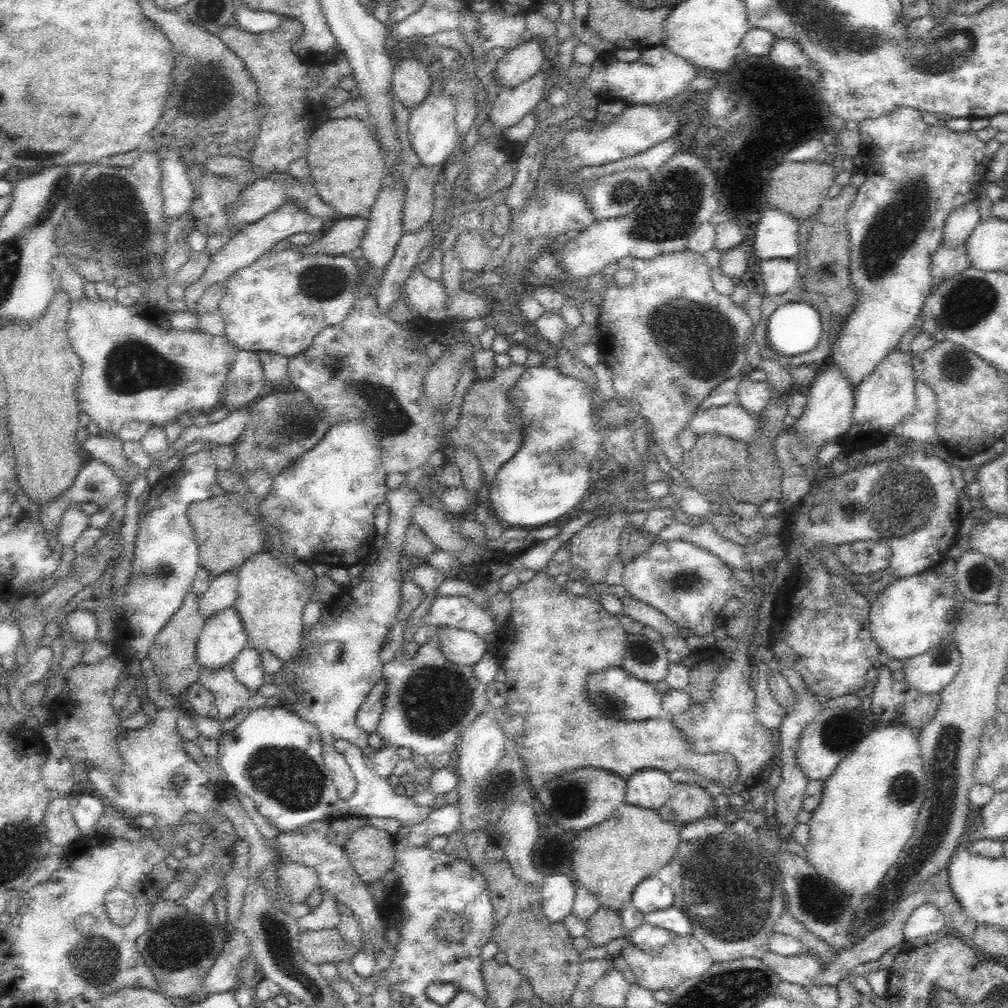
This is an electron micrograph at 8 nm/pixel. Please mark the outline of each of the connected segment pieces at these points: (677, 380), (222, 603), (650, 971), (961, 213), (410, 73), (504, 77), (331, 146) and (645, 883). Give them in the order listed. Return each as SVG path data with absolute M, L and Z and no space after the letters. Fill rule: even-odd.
M686 249L684 252L661 254L649 260L626 256L616 262L610 263L607 268L604 268L603 273L607 290L606 293L604 293L602 305L599 307L600 320L596 325L598 333L596 346L600 350L601 357L603 358L602 362L606 363L613 372L613 387L618 397L634 401L638 405L638 411L640 411L639 416L646 419L649 425L652 425L653 442L658 443L661 452L666 454L668 460L671 462L671 466L677 468L678 464L682 462L682 454L684 454L685 450L678 444L676 436L689 426L689 422L699 409L699 404L716 386L729 378L741 377L740 374L742 368L744 368L744 362L746 362L745 359L747 356L747 340L752 333L750 332L750 326L752 326L752 324L750 324L750 318L748 318L748 314L746 314L743 308L733 304L730 295L725 296L715 290L711 278L711 268L706 263L706 257L693 250ZM621 269L634 269L636 273L632 284L624 289L616 287L613 280L614 274Z
M237 569L214 576L208 590L199 595L199 609L204 618L233 606L237 599L238 572Z
M678 936L655 953L646 953L640 950L640 947L626 942L619 954L628 963L628 975L631 980L653 993L655 990L671 990L684 982L697 980L708 972L714 963L710 953L693 936Z
M970 200L950 212L942 233L942 240L946 246L954 248L966 244L968 237L982 220L978 209L977 201Z
M406 56L395 62L391 90L406 107L412 108L431 93L432 75L423 60Z
M532 38L507 49L506 54L497 62L494 72L500 88L520 86L526 78L534 76L540 70L546 56L541 44L542 41Z
M359 118L326 120L309 138L306 160L311 170L312 184L320 198L334 209L340 218L368 218L376 197L385 185L389 168L378 138Z
M657 876L645 878L633 889L632 904L643 914L673 906L673 890Z

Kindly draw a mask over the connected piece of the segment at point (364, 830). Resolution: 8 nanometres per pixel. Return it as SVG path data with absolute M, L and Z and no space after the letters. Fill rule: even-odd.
M366 823L341 841L350 864L366 884L381 881L393 868L397 844L395 836L388 831Z

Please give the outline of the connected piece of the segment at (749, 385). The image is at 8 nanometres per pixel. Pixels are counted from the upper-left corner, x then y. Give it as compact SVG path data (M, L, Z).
M742 376L737 388L738 403L750 415L758 415L761 410L766 408L774 394L773 388L764 381L749 380L748 376Z

